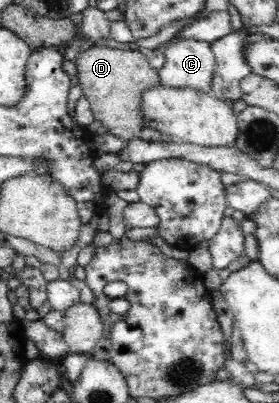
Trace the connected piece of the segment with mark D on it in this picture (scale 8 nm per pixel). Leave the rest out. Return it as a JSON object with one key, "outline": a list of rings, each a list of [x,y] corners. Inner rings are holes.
{"outline":[[[91,46],[80,52],[74,60],[77,66],[78,83],[83,95],[90,100],[93,117],[102,122],[108,132],[124,141],[140,137],[145,120],[142,108],[142,93],[148,87],[160,83],[158,70],[150,66],[146,55],[139,50],[122,50],[107,46]]]}

